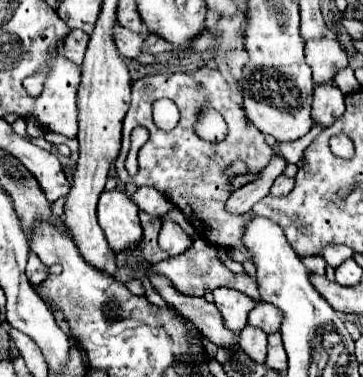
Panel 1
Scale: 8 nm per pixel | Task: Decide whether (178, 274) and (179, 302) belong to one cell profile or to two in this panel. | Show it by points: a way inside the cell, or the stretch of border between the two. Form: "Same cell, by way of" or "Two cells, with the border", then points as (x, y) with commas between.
Two cells, with the border (147, 275), (163, 276), (163, 278), (167, 280), (173, 288), (175, 288), (175, 292), (180, 292), (183, 296), (204, 297)

